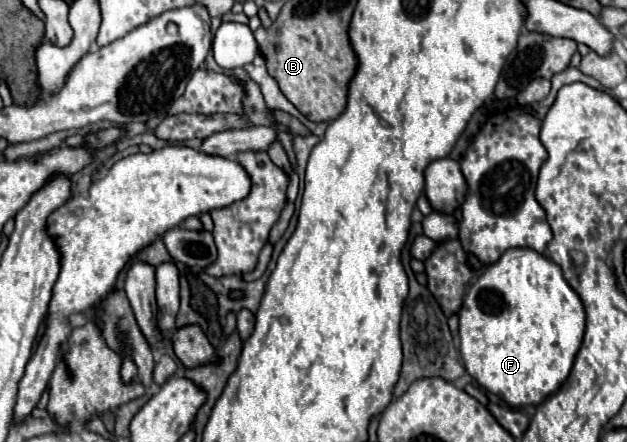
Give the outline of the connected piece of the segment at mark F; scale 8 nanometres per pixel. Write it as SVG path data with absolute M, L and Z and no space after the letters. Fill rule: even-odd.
M508 249L494 265L490 265L466 291L464 301L462 301L462 309L460 309L460 355L464 353L464 367L466 371L480 383L480 387L484 387L488 393L500 397L502 401L510 403L510 405L540 405L548 395L552 395L554 391L558 391L562 387L562 383L568 379L568 373L572 369L574 357L580 349L582 343L582 335L584 335L584 323L586 323L586 315L584 315L584 305L580 301L580 297L576 295L576 291L566 283L566 279L562 277L560 267L546 259L544 255L540 255L534 249Z

